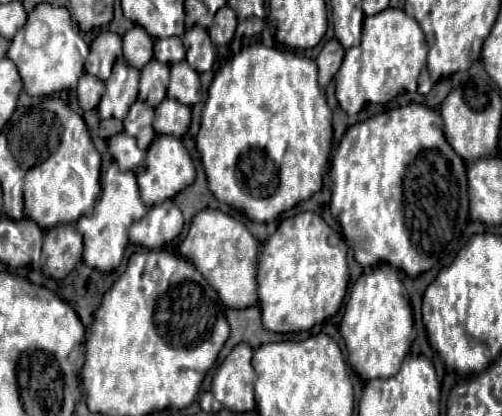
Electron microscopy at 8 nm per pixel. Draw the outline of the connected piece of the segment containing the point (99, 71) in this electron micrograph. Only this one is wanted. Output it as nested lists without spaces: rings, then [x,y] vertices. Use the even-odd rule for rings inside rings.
[[[101,33],[95,41],[91,43],[91,53],[85,61],[85,71],[91,75],[97,75],[103,85],[107,77],[111,75],[115,63],[124,61],[122,54],[122,38],[117,33]]]

